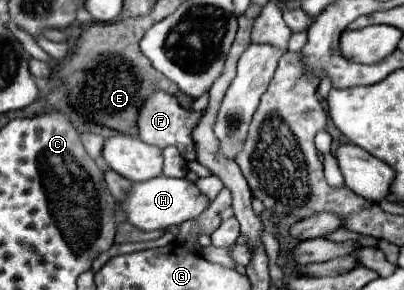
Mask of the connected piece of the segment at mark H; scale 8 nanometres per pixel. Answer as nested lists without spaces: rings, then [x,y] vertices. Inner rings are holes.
[[[158,176],[148,182],[134,182],[132,188],[128,190],[128,196],[124,198],[124,202],[120,202],[120,208],[126,214],[126,222],[130,222],[136,228],[142,228],[144,232],[164,230],[174,224],[178,226],[186,220],[200,216],[208,206],[210,206],[208,198],[204,194],[200,194],[200,190],[190,180],[168,178],[168,176]]]

